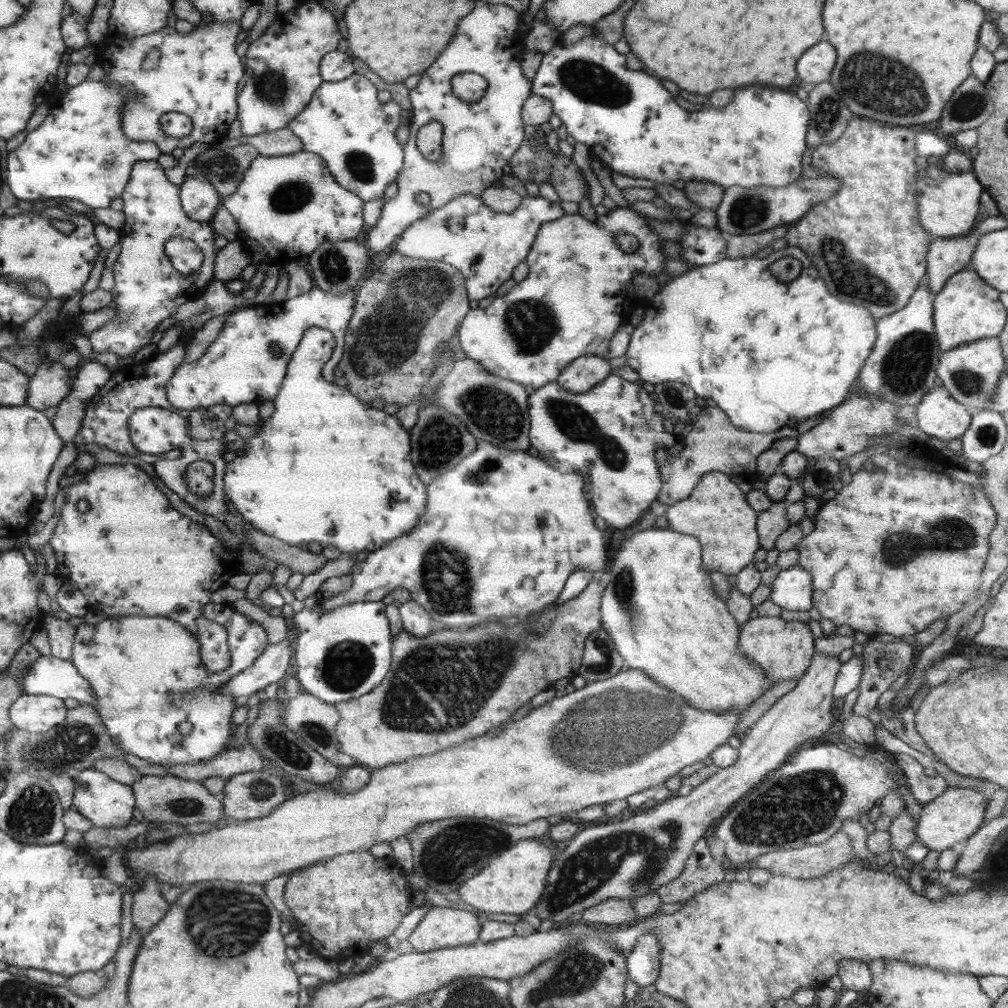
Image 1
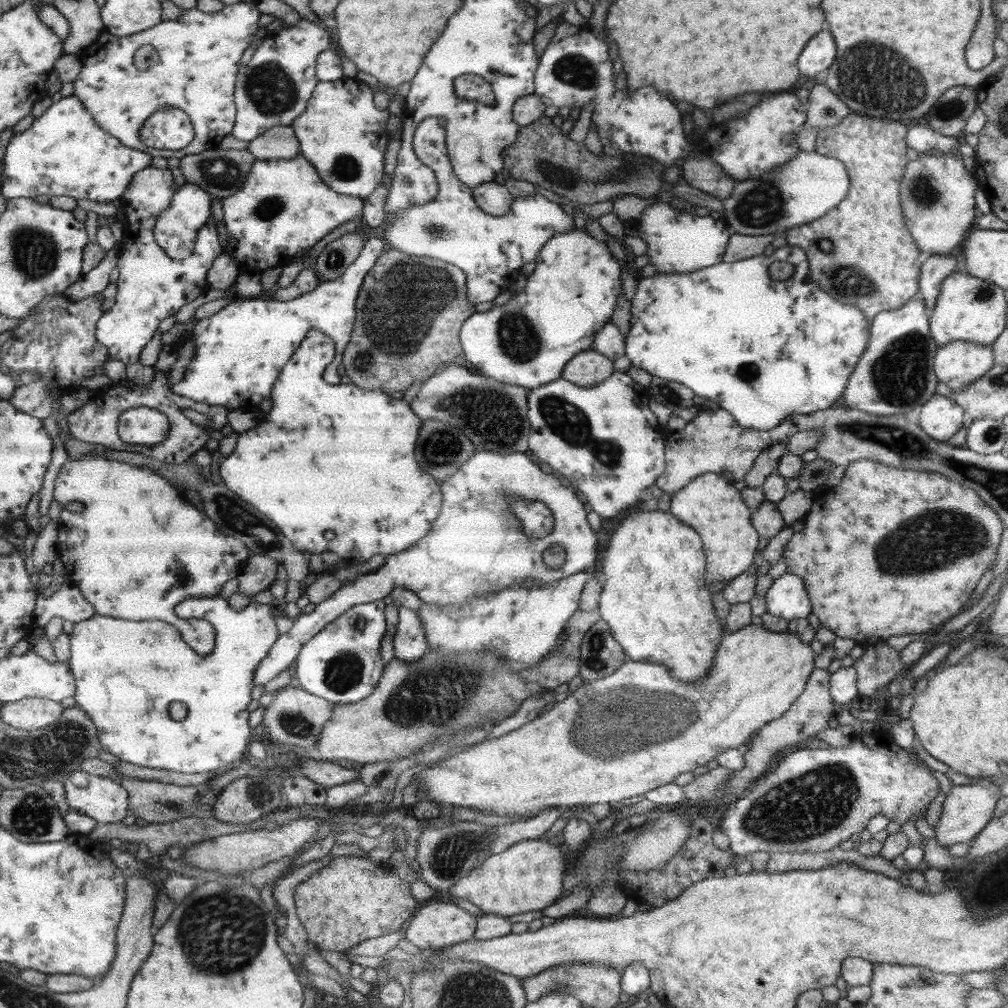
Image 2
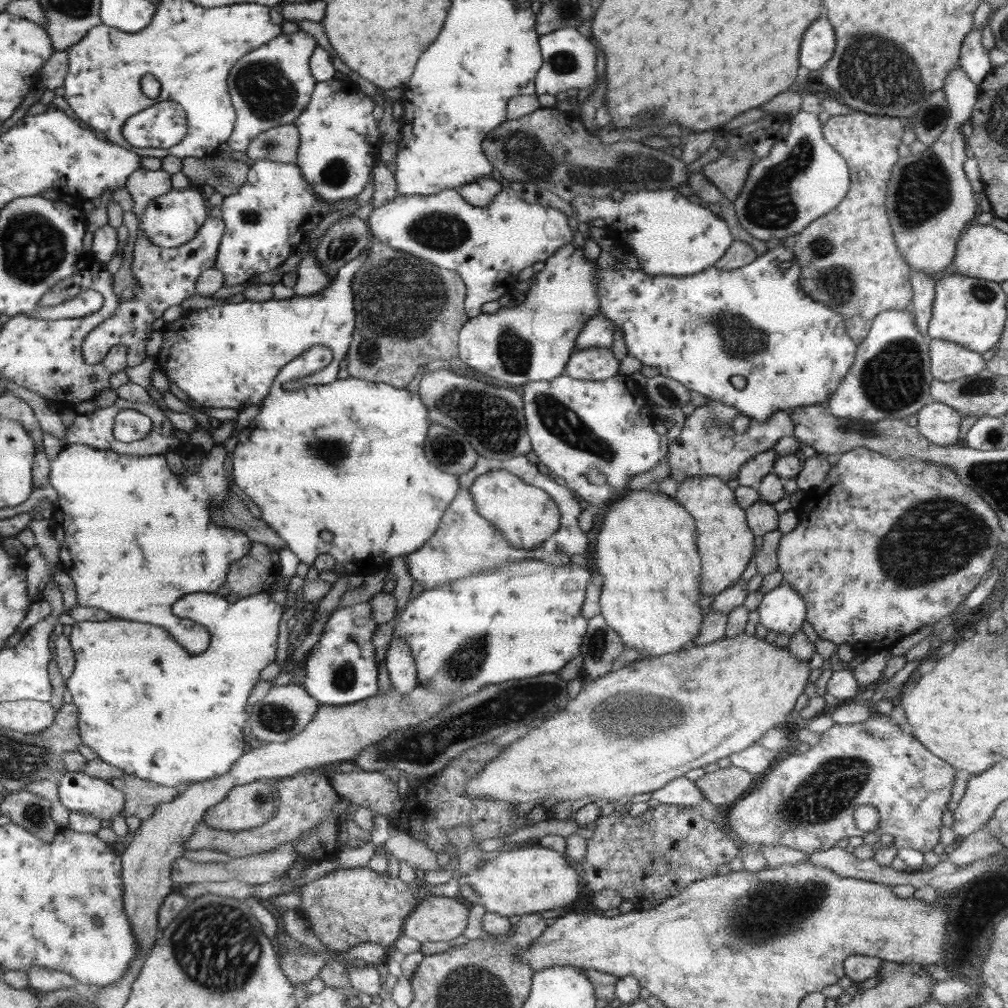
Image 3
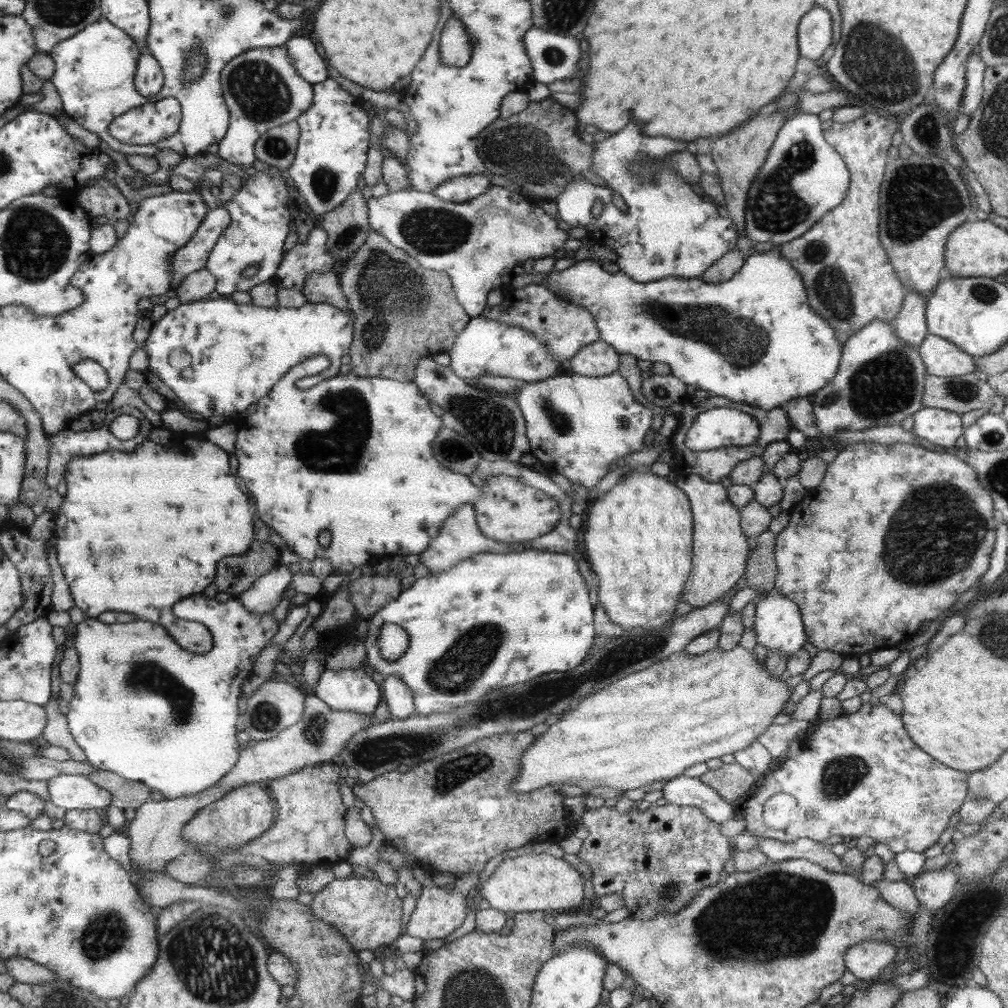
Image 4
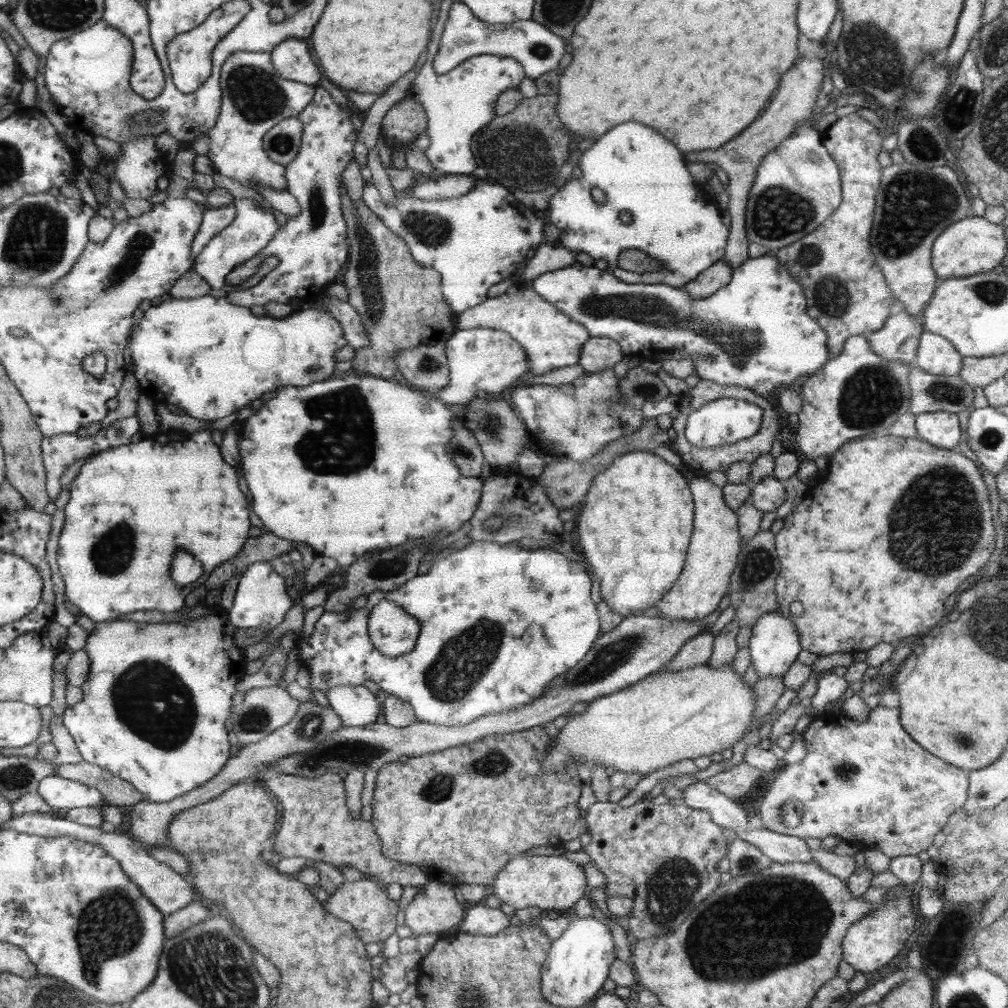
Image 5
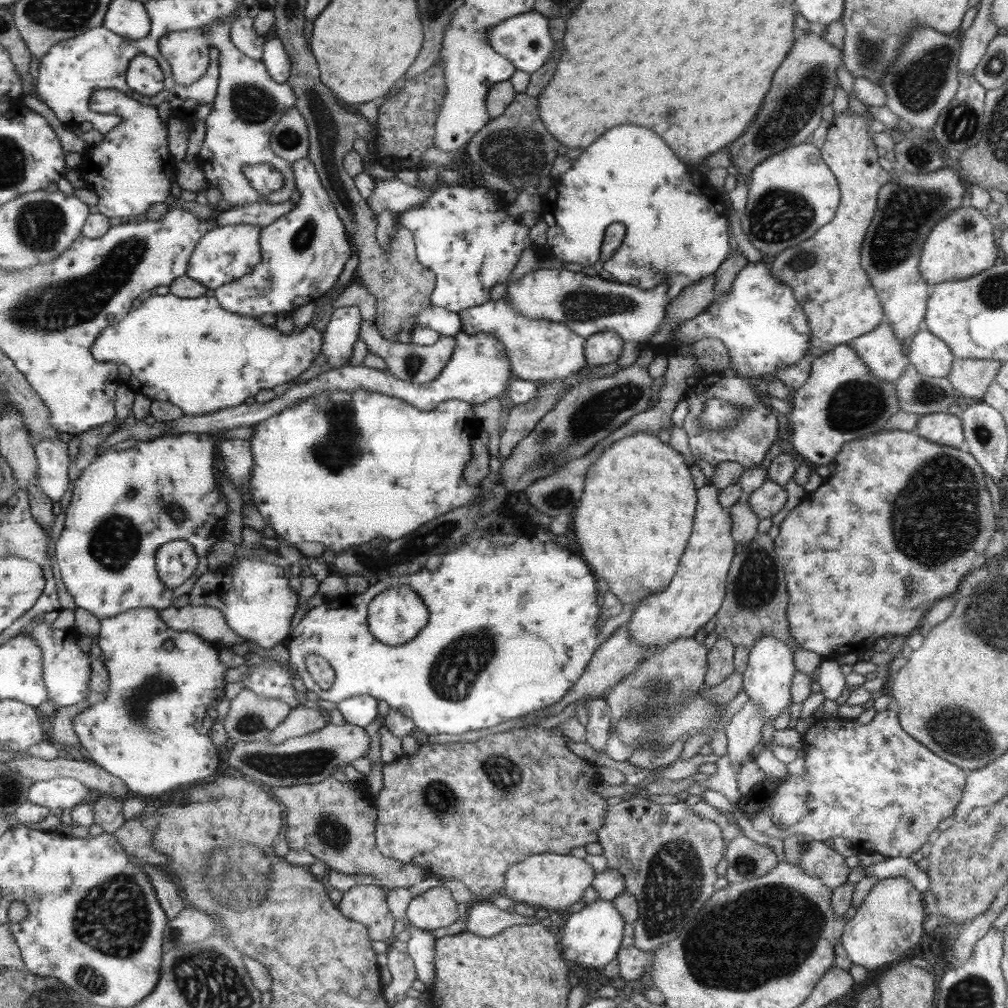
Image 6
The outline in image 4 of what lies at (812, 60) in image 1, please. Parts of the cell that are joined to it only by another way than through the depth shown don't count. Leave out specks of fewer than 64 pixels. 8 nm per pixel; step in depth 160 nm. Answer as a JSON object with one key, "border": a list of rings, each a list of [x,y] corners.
{"border":[[[814,6],[810,14],[802,16],[798,26],[800,56],[818,60],[832,43],[832,17],[827,9]]]}

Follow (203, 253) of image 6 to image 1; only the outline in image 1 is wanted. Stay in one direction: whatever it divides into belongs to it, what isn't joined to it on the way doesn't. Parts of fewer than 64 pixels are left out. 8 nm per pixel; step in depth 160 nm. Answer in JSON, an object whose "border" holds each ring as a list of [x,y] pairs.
{"border":[[[300,151],[284,156],[262,156],[257,154],[245,170],[234,194],[221,198],[241,230],[240,240],[246,240],[244,233],[258,246],[264,248],[268,264],[285,266],[287,262],[308,257],[324,242],[339,242],[360,239],[363,222],[363,204],[365,202],[353,192],[342,188],[331,175],[323,158],[313,152]]]}

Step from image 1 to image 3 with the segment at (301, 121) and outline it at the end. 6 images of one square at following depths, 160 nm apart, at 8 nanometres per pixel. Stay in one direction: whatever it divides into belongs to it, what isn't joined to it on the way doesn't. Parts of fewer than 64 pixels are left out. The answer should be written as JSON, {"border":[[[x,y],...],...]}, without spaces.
{"border":[[[348,78],[316,82],[306,110],[293,122],[299,130],[296,165],[314,192],[328,204],[358,196],[370,182],[373,168],[380,163],[384,138],[373,115],[375,105],[372,97],[354,84]]]}

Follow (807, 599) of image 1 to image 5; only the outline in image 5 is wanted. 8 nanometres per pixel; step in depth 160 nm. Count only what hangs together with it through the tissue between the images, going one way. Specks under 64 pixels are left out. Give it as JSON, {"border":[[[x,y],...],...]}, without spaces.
{"border":[[[776,610],[763,614],[751,629],[752,634],[749,638],[748,648],[750,649],[752,664],[758,672],[758,679],[765,676],[780,677],[782,679],[802,650],[794,623]]]}

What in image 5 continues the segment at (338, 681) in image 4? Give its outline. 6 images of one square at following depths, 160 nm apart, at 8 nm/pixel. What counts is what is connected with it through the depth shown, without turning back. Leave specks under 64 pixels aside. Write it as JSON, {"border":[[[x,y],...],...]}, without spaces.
{"border":[[[363,684],[329,687],[326,696],[344,727],[369,725],[382,714],[377,698]]]}

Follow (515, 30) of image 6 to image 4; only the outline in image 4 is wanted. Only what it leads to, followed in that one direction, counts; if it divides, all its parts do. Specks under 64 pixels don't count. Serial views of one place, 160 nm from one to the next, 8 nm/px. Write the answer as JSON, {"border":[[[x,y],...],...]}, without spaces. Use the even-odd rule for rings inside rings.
{"border":[[[457,16],[448,20],[446,28],[442,30],[439,44],[441,61],[448,66],[466,66],[473,49],[471,38],[465,24]],[[533,26],[522,35],[536,81],[550,84],[572,78],[580,60],[578,42]]]}

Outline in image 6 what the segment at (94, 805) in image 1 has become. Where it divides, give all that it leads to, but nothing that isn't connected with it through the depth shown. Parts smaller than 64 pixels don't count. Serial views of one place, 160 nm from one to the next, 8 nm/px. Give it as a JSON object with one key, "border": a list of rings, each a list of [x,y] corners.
{"border":[[[58,777],[33,782],[28,790],[28,802],[46,808],[74,808],[82,805],[89,789],[74,778]]]}

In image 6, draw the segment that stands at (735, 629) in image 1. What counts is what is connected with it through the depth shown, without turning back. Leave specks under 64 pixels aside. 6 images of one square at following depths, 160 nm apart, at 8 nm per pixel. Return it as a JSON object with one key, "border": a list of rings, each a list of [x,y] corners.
{"border":[[[638,432],[609,444],[603,450],[603,453],[593,462],[586,473],[583,493],[580,497],[579,505],[573,512],[574,518],[572,522],[570,522],[570,527],[575,531],[574,536],[576,536],[580,554],[582,554],[582,558],[586,560],[586,564],[590,566],[590,570],[592,570],[596,576],[600,576],[600,578],[604,578],[604,580],[608,582],[608,588],[619,598],[620,602],[623,604],[637,604],[651,594],[666,590],[672,577],[676,574],[679,562],[684,554],[684,549],[688,544],[688,539],[693,529],[696,505],[697,490],[694,487],[692,475],[690,475],[689,465],[684,461],[682,455],[675,449],[672,449],[668,443],[660,441],[656,434]]]}

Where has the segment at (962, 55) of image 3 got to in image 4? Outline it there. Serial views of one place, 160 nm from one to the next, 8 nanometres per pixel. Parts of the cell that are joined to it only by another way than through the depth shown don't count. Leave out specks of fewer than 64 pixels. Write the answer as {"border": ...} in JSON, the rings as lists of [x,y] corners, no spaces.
{"border":[[[978,53],[969,54],[965,70],[965,89],[959,114],[971,115],[980,106],[984,92],[983,78],[986,69],[986,63]]]}

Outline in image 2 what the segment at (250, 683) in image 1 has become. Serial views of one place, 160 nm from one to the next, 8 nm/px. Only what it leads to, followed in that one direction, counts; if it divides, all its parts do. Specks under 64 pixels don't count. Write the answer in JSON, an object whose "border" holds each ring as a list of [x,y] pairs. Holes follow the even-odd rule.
{"border":[[[478,450],[468,462],[463,462],[450,478],[442,482],[441,492],[440,515],[426,536],[401,553],[387,556],[384,564],[375,571],[364,573],[345,582],[332,596],[319,602],[313,612],[301,613],[296,619],[293,619],[292,628],[276,639],[269,653],[257,666],[253,678],[255,685],[266,684],[272,678],[276,678],[280,672],[289,668],[297,659],[302,646],[343,612],[357,604],[383,600],[396,587],[414,591],[414,594],[427,604],[437,604],[440,607],[461,606],[461,604],[466,604],[470,598],[476,598],[476,596],[480,598],[480,596],[504,590],[506,586],[514,586],[525,580],[538,582],[539,588],[543,588],[546,583],[556,582],[578,572],[586,572],[590,566],[596,564],[596,533],[587,522],[588,509],[580,494],[557,474],[543,472],[538,466],[538,461],[528,457],[525,452],[502,456],[502,454],[492,454],[490,450]],[[511,494],[519,498],[546,503],[554,516],[554,528],[548,536],[530,538],[524,534],[520,520],[514,518],[511,504],[507,501],[507,496]],[[552,546],[562,546],[566,552],[566,560],[560,568],[548,567],[542,561],[544,550]]]}

